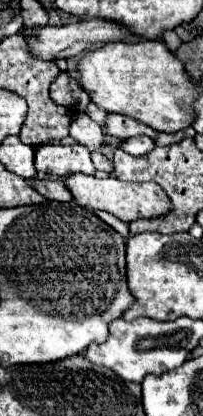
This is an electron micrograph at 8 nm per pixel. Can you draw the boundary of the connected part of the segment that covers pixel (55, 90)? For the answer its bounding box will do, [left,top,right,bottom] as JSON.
[51,73,91,113]

